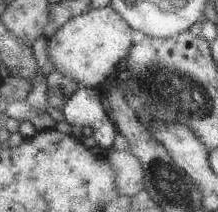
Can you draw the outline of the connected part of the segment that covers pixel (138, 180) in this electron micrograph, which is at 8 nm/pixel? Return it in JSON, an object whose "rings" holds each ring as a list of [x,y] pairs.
{"rings":[[[131,151],[110,152],[107,155],[109,162],[117,170],[118,195],[138,196],[146,190],[146,174],[143,162]]]}

